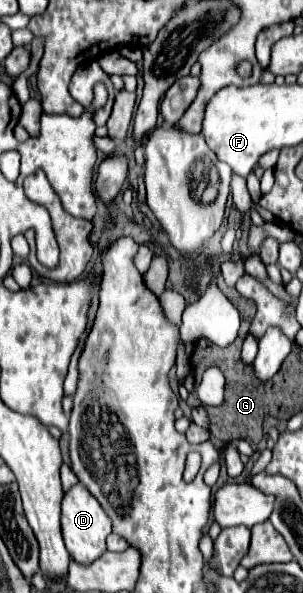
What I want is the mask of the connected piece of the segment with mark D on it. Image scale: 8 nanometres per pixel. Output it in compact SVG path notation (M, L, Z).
M77 482L67 492L63 492L61 532L63 532L63 540L71 558L81 564L91 564L91 560L97 560L107 550L105 538L111 534L111 520L105 514L105 510L99 506L95 496L81 482Z

